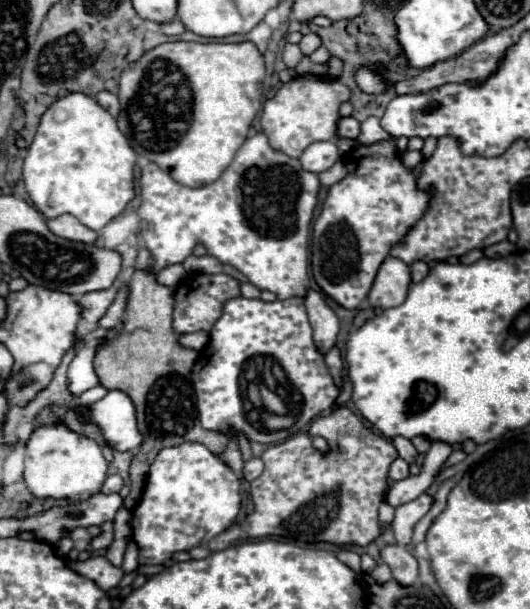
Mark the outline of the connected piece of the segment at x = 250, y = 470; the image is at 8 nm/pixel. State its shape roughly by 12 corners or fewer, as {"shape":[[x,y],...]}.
{"shape":[[251,458],[245,464],[245,480],[255,480],[263,472],[263,462]]}

